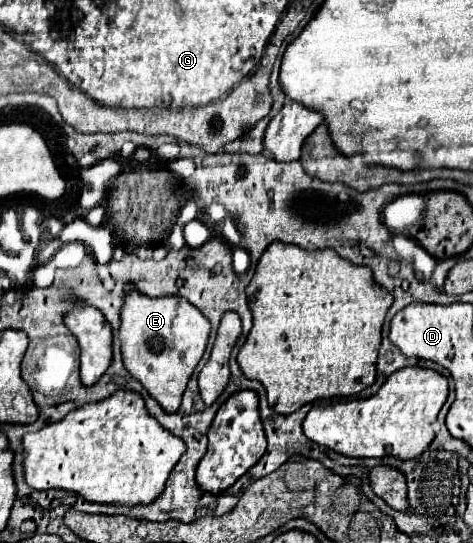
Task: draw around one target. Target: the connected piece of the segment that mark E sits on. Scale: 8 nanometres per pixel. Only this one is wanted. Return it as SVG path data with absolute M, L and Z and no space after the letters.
M134 289L126 293L120 327L124 365L166 413L178 411L188 379L206 351L210 329L210 321L178 295L150 299Z

